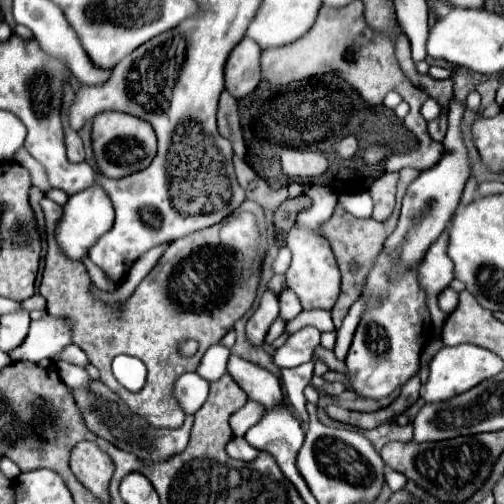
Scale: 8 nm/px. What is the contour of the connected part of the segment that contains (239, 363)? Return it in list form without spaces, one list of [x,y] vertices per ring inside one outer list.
[[[231,356],[227,364],[227,372],[245,390],[249,400],[261,404],[265,412],[283,404],[281,382],[269,370],[251,364],[239,356]]]

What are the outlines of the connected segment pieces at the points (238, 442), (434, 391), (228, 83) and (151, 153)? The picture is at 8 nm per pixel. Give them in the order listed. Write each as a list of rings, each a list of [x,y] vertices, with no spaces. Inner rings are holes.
[[[233,438],[227,444],[227,454],[233,456],[235,460],[243,460],[243,462],[253,462],[259,452],[247,444],[245,438]]]
[[[459,344],[459,346],[443,346],[433,356],[429,366],[431,366],[431,372],[429,372],[427,382],[423,384],[425,392],[421,394],[421,398],[425,402],[441,402],[441,400],[449,400],[449,398],[473,388],[481,380],[487,380],[487,378],[499,374],[503,368],[503,360],[497,354],[493,354],[481,346]]]
[[[243,38],[229,54],[225,64],[225,90],[239,98],[245,98],[251,94],[259,80],[261,80],[261,68],[259,68],[259,56],[261,48],[249,38]]]
[[[103,112],[93,120],[91,146],[99,172],[115,180],[147,168],[147,164],[153,162],[157,154],[157,138],[153,128],[149,128],[149,124],[145,124],[143,120],[125,116],[121,112]]]

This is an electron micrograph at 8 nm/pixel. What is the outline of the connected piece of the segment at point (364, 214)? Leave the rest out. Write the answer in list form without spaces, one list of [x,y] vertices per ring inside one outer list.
[[[367,191],[338,195],[338,204],[343,210],[349,210],[357,218],[369,218],[373,212],[373,200]]]

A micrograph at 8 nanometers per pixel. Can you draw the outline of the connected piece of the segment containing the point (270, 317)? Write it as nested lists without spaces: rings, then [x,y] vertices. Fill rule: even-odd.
[[[265,292],[261,296],[259,308],[253,312],[253,316],[249,318],[247,326],[245,326],[245,336],[247,342],[251,346],[263,346],[265,344],[265,334],[269,330],[269,326],[273,324],[273,320],[279,316],[279,302],[277,296],[273,292]]]

